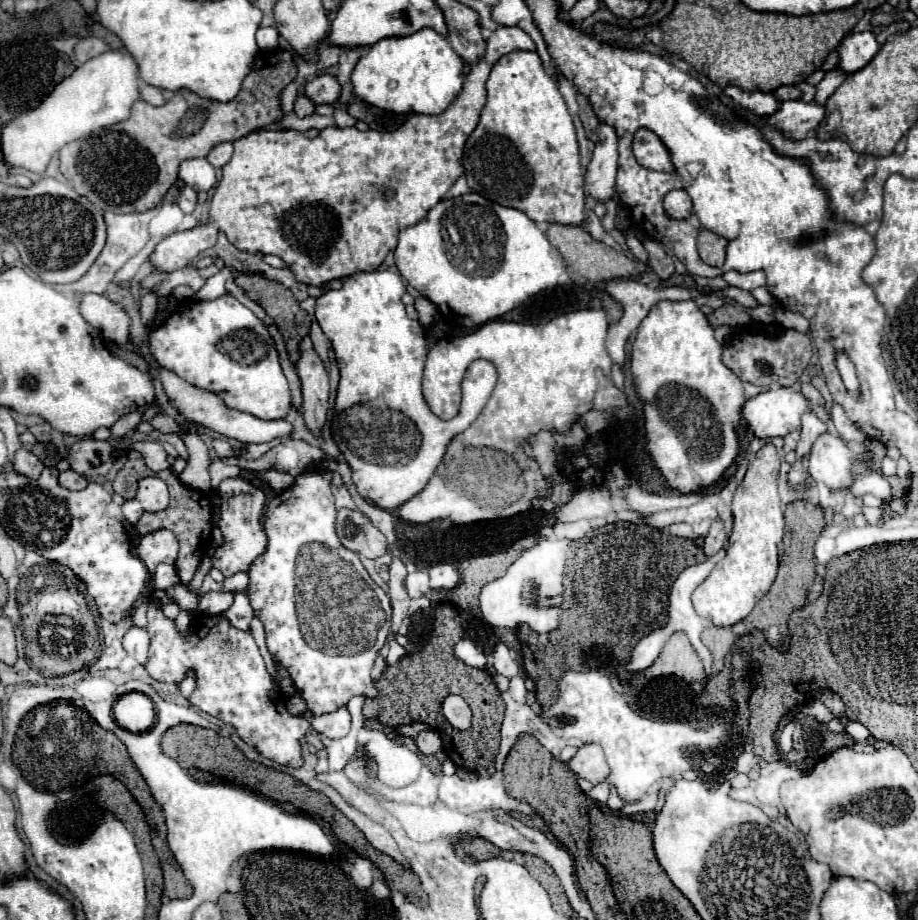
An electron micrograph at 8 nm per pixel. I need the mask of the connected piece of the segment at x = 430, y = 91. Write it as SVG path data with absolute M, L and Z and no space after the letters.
M420 29L408 37L382 39L366 49L352 71L354 97L394 113L438 115L458 97L464 83L464 61L434 29Z

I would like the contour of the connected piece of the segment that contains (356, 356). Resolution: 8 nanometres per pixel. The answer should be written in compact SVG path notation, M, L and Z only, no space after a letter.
M370 271L348 277L340 289L330 289L316 299L316 319L334 347L340 369L334 419L330 423L332 439L340 449L344 461L352 469L352 479L358 493L388 511L396 511L402 503L424 489L424 485L430 481L436 467L440 465L448 443L458 433L468 429L468 425L478 417L478 413L490 399L498 379L496 369L490 361L472 361L461 384L462 400L458 415L450 421L436 417L432 409L428 409L422 395L422 365L426 361L424 329L418 321L406 315L402 303L404 293L406 287L398 273Z

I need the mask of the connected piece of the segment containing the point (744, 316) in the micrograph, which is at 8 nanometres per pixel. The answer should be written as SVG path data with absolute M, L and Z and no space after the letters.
M724 303L722 307L718 307L710 317L708 317L710 325L712 327L720 327L720 325L730 325L730 327L736 327L736 325L742 325L742 323L748 323L750 317L746 311L742 311L738 305L732 305L732 303Z

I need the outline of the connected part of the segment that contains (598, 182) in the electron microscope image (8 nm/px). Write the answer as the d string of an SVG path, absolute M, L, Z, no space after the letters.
M608 123L598 125L598 143L586 169L586 193L598 201L608 201L614 193L618 169L618 137Z

